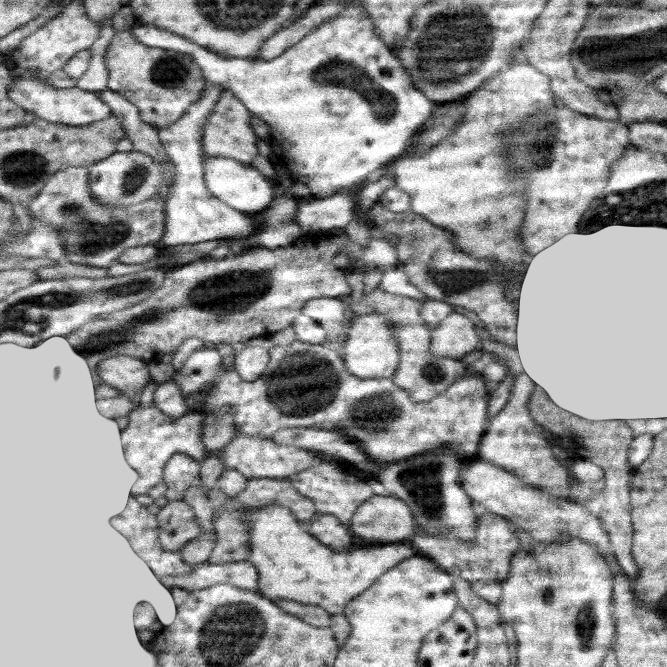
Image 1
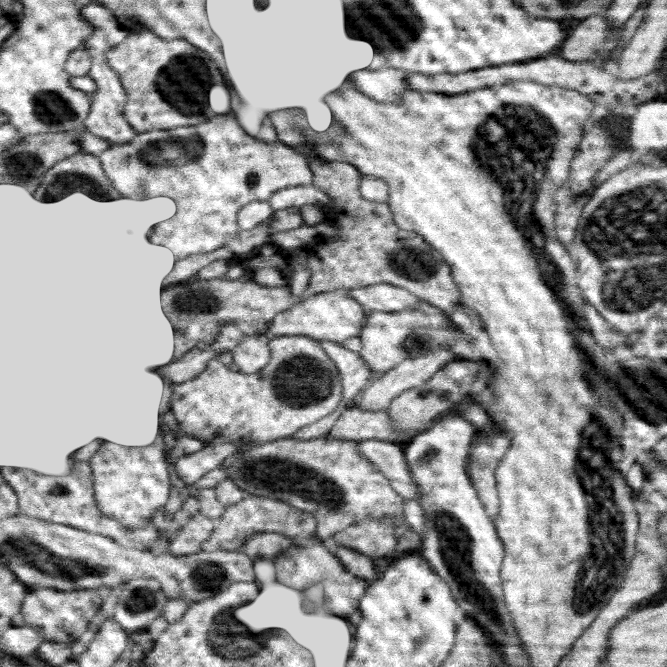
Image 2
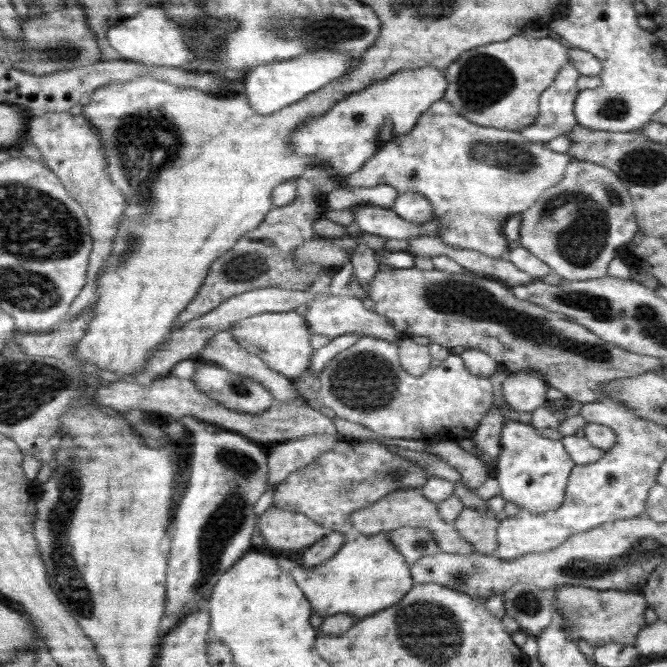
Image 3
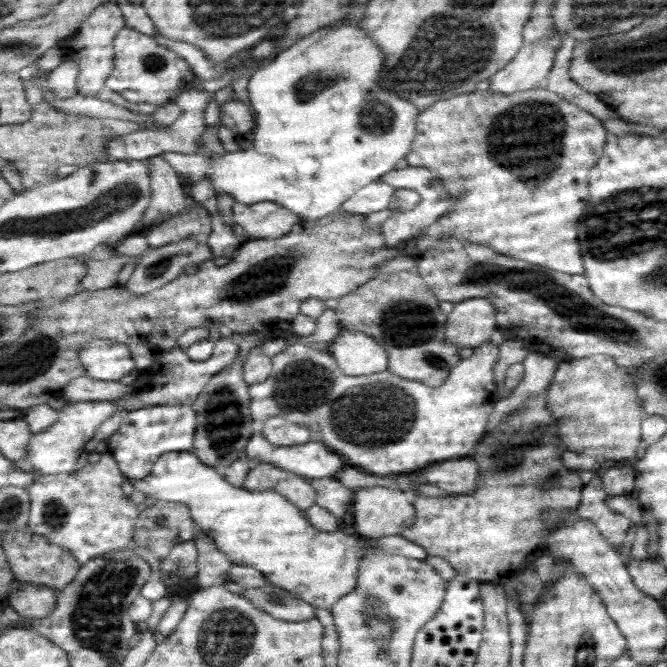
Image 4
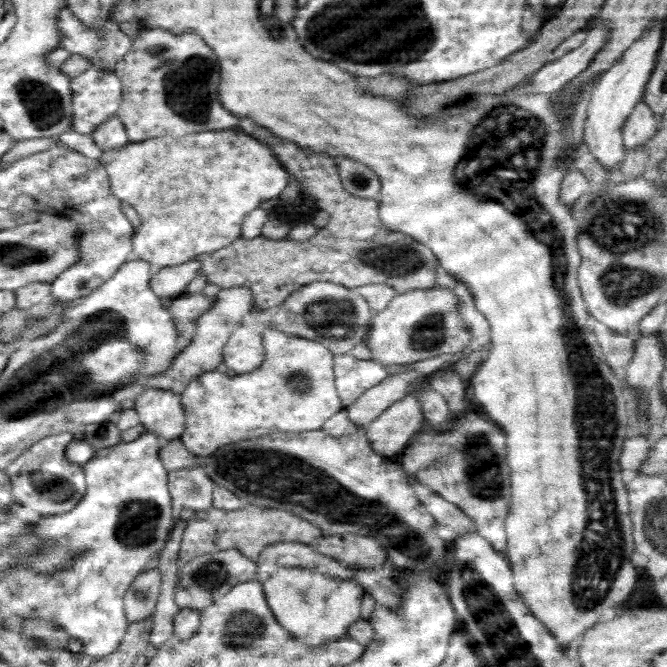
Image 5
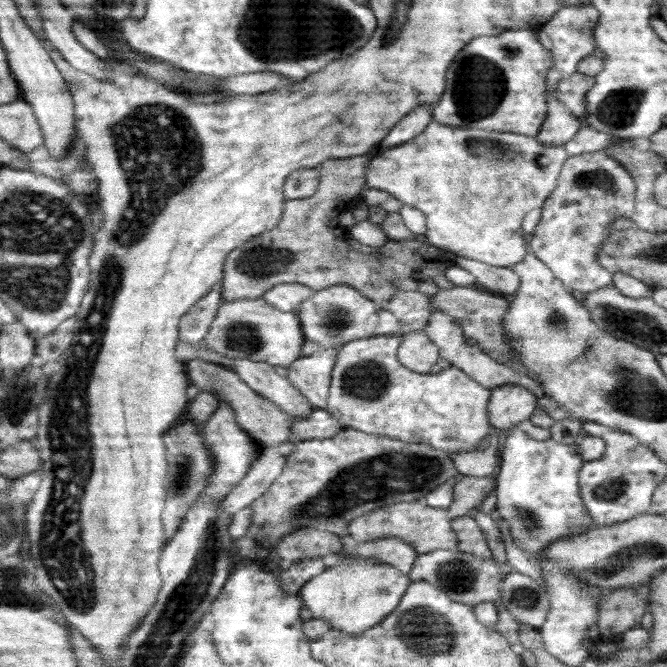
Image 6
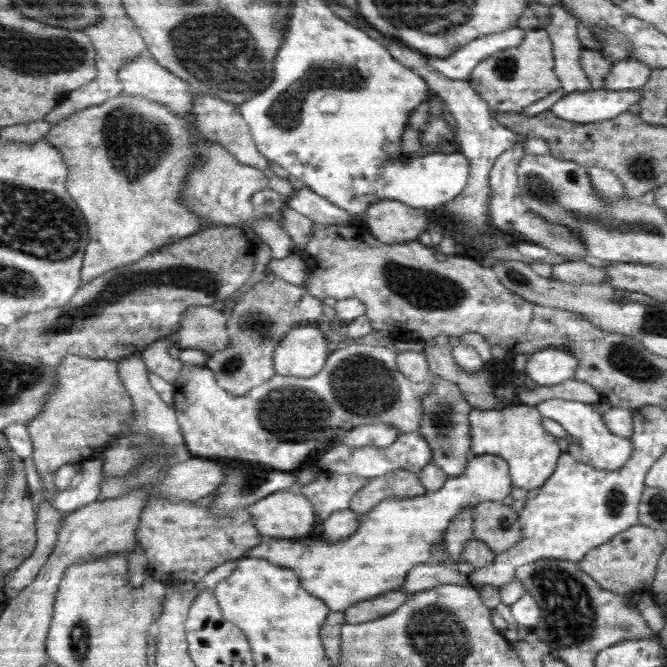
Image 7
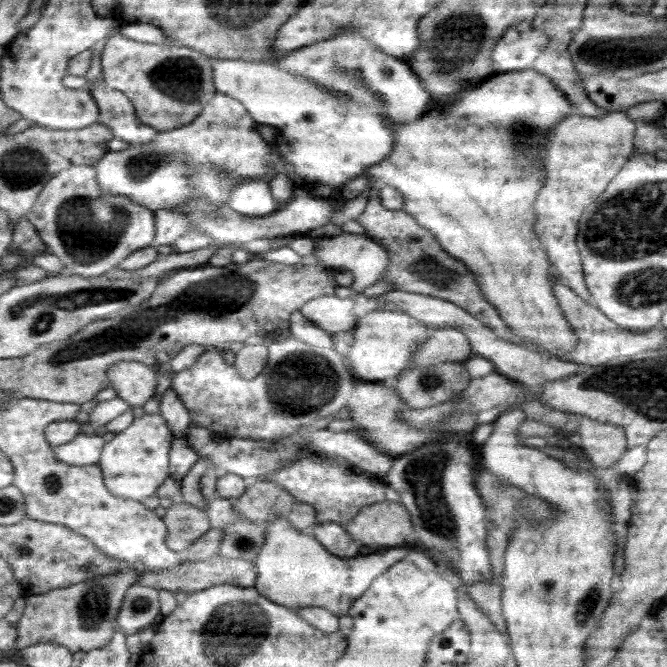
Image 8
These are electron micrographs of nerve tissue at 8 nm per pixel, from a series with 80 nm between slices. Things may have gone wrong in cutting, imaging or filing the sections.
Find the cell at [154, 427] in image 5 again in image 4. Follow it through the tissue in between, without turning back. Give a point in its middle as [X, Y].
[105, 360]

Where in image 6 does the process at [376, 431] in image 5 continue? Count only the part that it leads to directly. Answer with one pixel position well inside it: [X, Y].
[269, 425]

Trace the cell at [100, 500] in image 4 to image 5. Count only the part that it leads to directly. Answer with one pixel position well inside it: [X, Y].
[42, 479]

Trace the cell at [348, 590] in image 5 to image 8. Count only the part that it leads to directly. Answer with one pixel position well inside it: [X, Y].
[292, 570]

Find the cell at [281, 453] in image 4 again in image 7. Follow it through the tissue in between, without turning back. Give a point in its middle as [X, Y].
[411, 452]

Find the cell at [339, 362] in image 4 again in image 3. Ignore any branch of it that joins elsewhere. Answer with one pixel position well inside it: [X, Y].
[283, 340]

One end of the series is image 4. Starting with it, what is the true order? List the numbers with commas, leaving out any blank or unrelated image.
4, 7, 1, 8, 3, 2, 6, 5

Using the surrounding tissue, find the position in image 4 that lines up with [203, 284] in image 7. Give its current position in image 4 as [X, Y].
[463, 284]

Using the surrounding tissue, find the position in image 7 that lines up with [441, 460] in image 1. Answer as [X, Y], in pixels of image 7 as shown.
[225, 460]

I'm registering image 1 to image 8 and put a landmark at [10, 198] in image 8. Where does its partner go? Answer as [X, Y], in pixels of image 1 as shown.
[10, 198]

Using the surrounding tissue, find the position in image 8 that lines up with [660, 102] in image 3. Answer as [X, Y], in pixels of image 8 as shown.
[6, 102]

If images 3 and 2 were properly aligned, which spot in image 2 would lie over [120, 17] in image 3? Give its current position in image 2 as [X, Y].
[546, 17]

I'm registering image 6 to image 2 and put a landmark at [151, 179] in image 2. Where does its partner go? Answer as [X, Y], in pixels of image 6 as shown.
[515, 179]

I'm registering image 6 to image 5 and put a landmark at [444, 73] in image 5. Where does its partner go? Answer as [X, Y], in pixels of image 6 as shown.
[222, 73]

